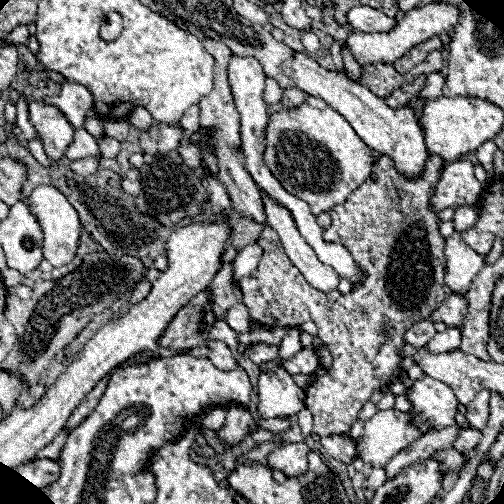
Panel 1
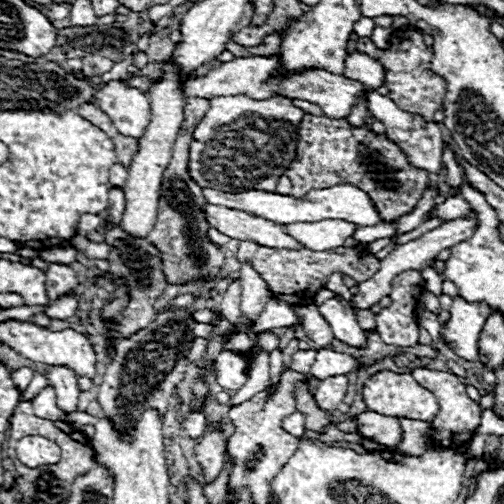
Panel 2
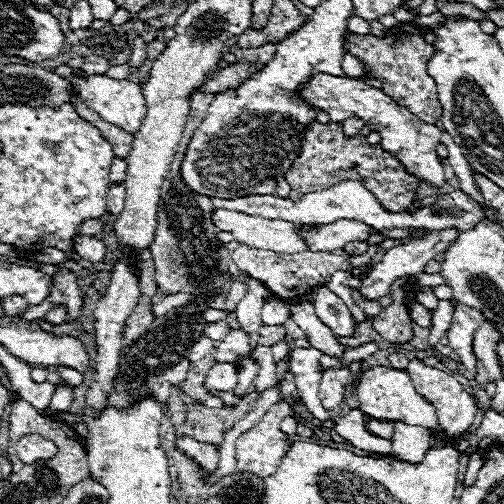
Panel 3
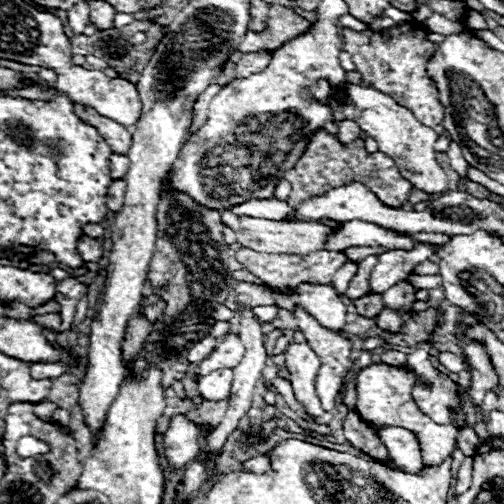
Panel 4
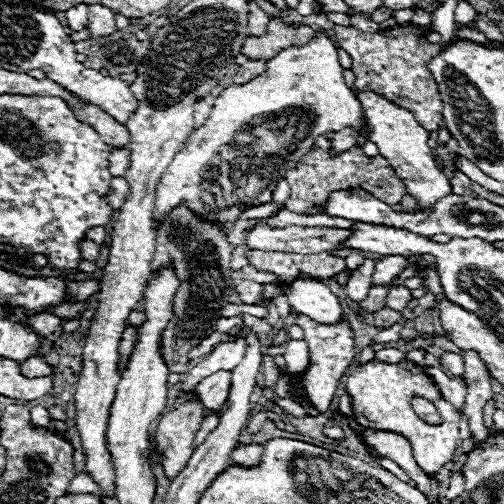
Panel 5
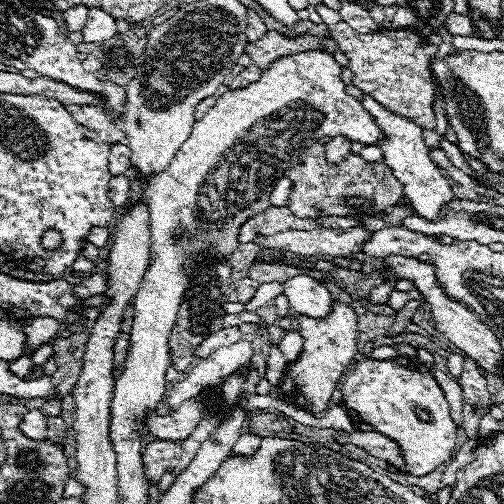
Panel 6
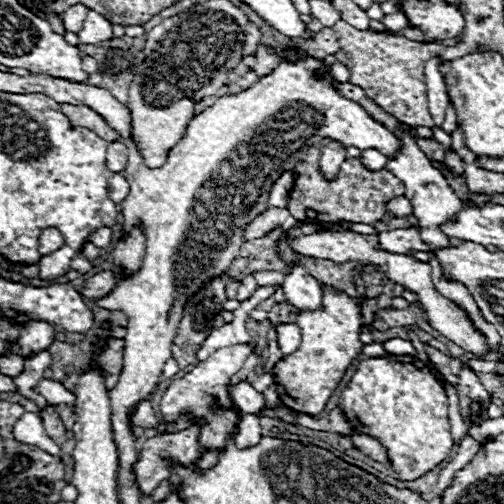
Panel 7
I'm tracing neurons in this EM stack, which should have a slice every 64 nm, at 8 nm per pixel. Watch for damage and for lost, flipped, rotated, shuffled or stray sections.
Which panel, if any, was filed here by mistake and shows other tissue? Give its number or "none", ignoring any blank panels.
none

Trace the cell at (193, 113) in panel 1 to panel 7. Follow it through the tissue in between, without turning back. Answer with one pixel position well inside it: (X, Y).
(118, 153)

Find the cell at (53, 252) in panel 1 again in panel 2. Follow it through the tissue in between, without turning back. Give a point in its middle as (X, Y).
(67, 348)

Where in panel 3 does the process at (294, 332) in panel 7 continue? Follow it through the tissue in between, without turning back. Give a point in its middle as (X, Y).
(306, 362)

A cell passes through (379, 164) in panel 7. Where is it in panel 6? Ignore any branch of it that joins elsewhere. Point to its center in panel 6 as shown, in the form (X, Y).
(371, 154)

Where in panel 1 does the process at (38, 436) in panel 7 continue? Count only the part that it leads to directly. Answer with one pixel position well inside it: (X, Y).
(20, 234)

